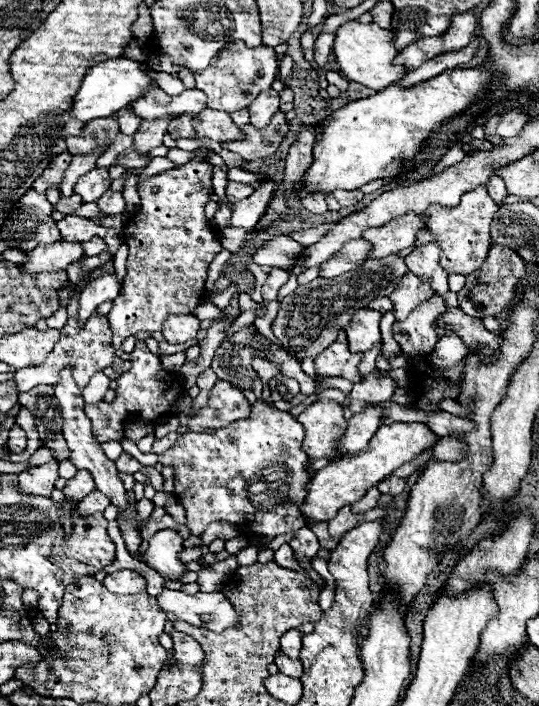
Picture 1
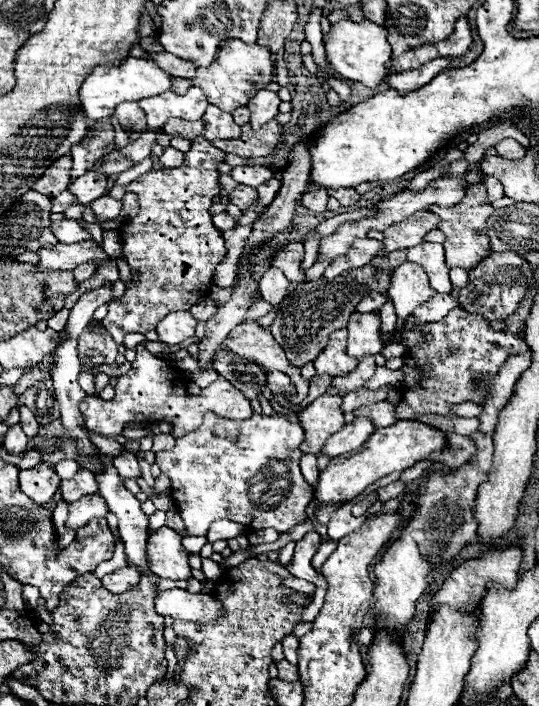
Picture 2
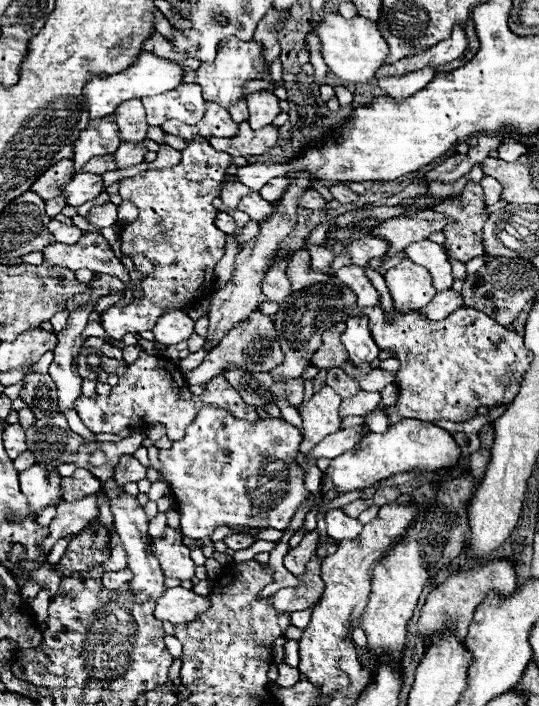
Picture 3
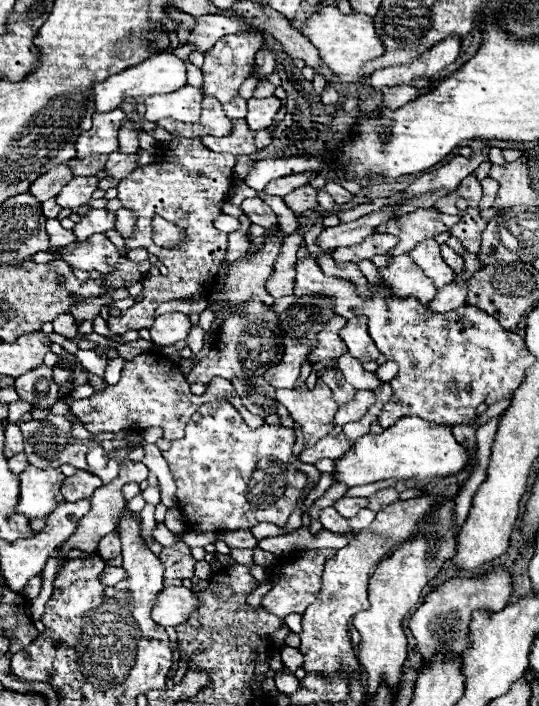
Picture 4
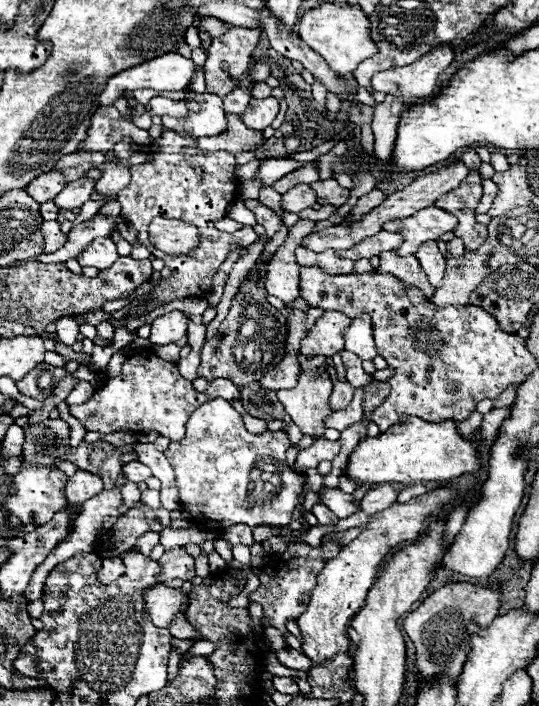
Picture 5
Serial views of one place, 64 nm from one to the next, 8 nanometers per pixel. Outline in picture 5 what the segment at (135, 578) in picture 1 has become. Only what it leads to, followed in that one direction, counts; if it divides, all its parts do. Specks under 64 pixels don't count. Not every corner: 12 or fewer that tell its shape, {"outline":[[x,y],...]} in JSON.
{"outline":[[120,558],[104,560],[98,580],[112,584],[124,574]]}

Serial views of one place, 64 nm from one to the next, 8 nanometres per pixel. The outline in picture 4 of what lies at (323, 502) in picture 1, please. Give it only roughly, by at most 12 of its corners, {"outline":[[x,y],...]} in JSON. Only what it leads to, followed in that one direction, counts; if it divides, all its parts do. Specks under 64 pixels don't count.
{"outline":[[400,418],[334,462],[354,488],[464,470],[448,426]]}

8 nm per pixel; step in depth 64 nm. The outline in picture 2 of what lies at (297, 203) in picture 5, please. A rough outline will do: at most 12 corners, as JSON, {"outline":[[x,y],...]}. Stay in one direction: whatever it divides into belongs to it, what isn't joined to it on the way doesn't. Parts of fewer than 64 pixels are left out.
{"outline":[[312,190],[300,198],[304,208],[326,212],[326,190]]}

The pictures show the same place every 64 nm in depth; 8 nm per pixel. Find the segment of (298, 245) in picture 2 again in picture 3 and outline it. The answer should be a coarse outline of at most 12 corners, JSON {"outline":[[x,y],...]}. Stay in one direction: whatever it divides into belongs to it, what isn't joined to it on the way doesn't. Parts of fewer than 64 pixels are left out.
{"outline":[[302,246],[290,254],[286,274],[292,290],[330,282],[328,274],[310,268]]}

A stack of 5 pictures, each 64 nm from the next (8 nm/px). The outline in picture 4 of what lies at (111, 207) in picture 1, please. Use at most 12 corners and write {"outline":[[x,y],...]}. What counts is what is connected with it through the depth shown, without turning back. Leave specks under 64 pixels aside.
{"outline":[[92,208],[76,226],[78,242],[114,228],[116,212]]}

